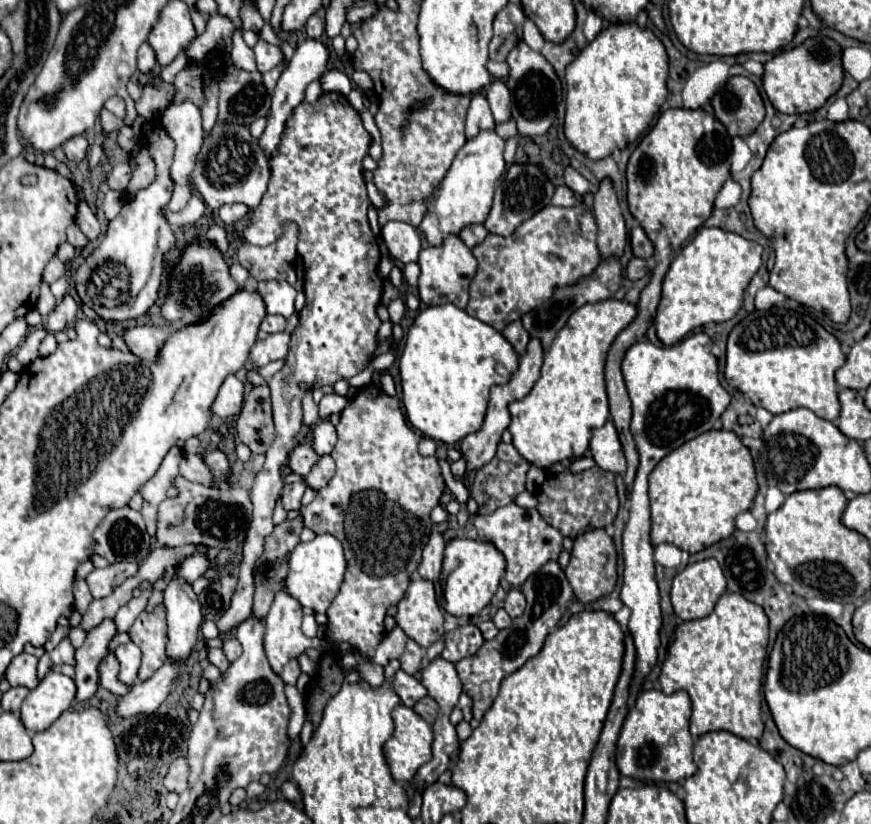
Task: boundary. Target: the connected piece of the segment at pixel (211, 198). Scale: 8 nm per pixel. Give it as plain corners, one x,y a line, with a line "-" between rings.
214,127
210,139
202,145
192,179
198,195
212,209
228,203
244,203
250,209
256,209
266,191
270,167
262,147
252,139
248,127

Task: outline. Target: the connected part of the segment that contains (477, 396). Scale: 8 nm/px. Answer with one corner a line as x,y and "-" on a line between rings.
452,303
426,307
414,319
408,335
406,347
400,357
400,378
402,384
402,404
406,418
414,429
442,443
458,443
466,435
478,431
484,421
488,393
492,385
504,385
518,371
518,355
512,345
490,325
466,315

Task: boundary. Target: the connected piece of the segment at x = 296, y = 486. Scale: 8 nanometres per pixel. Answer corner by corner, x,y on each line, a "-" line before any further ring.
292,483
292,485
284,485
284,493
282,493
282,503
286,507
286,511
290,509
300,509
300,499
306,491
306,483

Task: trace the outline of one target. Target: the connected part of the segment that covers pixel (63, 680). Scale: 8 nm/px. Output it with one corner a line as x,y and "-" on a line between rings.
48,673
36,689
28,693
22,703
22,723
28,731
44,731
50,727
62,711
70,707
76,695
76,685
62,673

